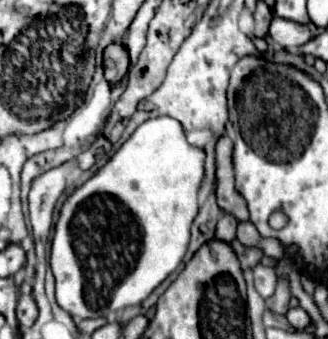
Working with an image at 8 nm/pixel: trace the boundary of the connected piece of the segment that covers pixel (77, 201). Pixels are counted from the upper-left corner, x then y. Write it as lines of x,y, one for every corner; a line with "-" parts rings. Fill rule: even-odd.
150,118
114,152
114,156
62,204
50,248
50,266
56,278
56,302
74,318
98,318
140,304
182,262
190,226
198,214
198,190
204,178
204,152
186,142
178,120

